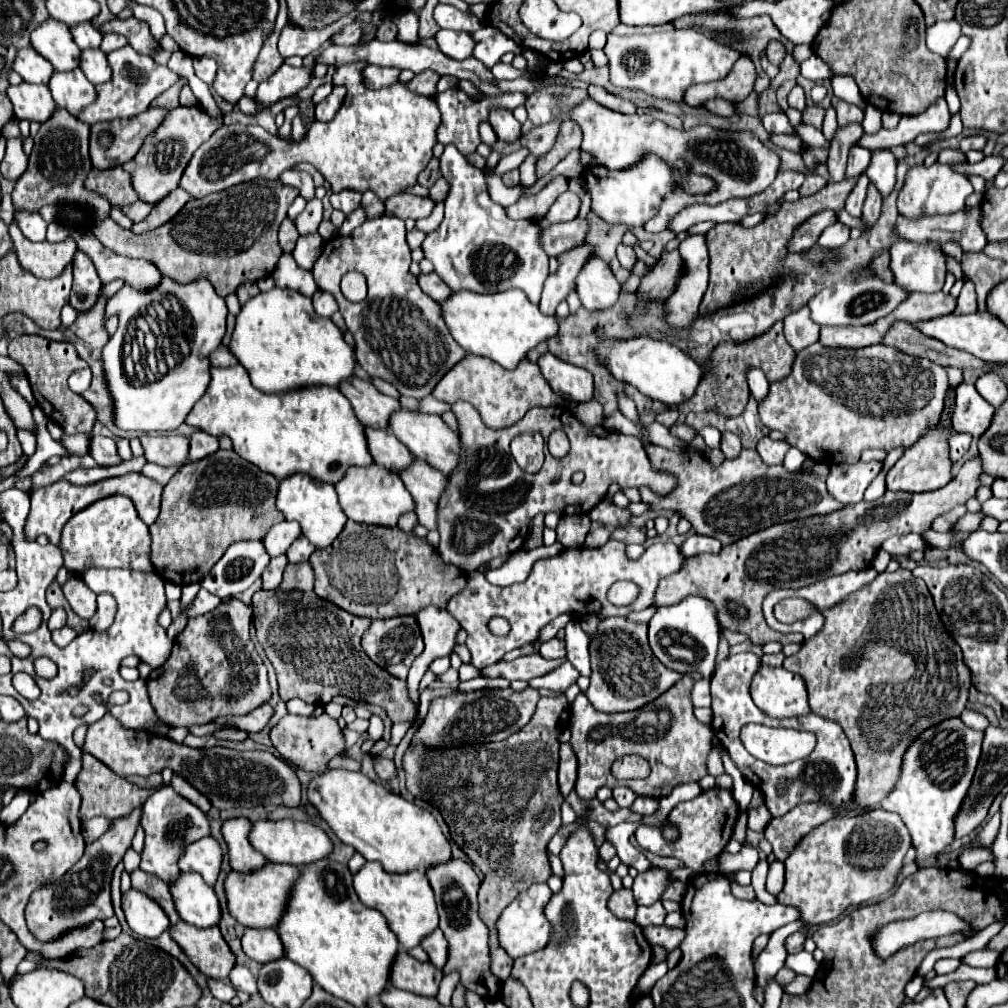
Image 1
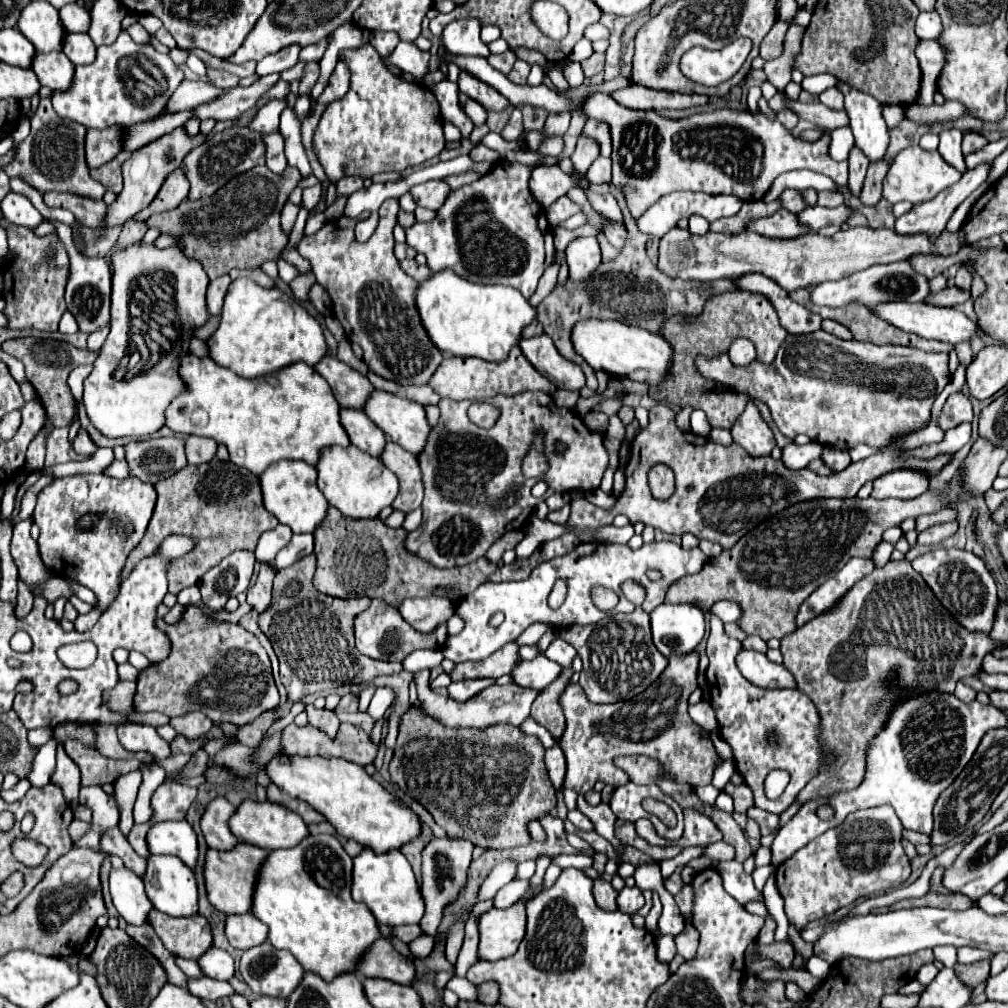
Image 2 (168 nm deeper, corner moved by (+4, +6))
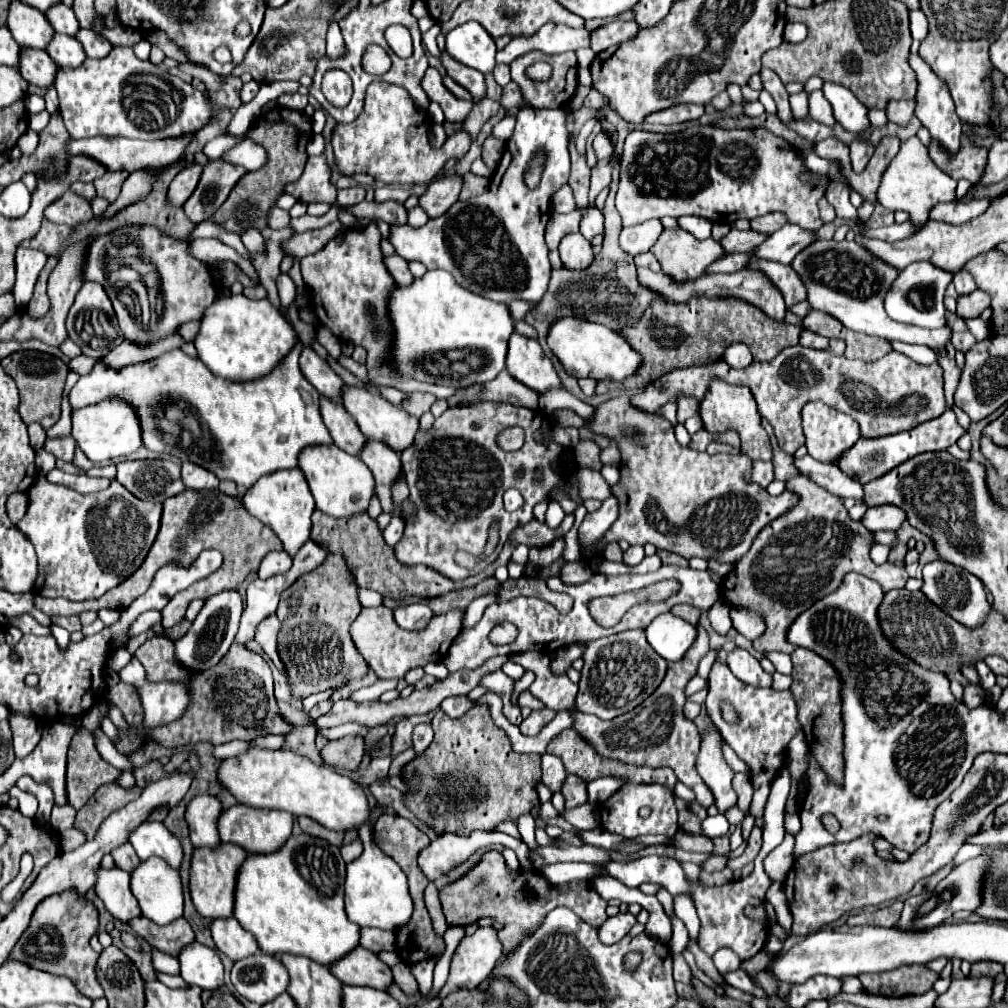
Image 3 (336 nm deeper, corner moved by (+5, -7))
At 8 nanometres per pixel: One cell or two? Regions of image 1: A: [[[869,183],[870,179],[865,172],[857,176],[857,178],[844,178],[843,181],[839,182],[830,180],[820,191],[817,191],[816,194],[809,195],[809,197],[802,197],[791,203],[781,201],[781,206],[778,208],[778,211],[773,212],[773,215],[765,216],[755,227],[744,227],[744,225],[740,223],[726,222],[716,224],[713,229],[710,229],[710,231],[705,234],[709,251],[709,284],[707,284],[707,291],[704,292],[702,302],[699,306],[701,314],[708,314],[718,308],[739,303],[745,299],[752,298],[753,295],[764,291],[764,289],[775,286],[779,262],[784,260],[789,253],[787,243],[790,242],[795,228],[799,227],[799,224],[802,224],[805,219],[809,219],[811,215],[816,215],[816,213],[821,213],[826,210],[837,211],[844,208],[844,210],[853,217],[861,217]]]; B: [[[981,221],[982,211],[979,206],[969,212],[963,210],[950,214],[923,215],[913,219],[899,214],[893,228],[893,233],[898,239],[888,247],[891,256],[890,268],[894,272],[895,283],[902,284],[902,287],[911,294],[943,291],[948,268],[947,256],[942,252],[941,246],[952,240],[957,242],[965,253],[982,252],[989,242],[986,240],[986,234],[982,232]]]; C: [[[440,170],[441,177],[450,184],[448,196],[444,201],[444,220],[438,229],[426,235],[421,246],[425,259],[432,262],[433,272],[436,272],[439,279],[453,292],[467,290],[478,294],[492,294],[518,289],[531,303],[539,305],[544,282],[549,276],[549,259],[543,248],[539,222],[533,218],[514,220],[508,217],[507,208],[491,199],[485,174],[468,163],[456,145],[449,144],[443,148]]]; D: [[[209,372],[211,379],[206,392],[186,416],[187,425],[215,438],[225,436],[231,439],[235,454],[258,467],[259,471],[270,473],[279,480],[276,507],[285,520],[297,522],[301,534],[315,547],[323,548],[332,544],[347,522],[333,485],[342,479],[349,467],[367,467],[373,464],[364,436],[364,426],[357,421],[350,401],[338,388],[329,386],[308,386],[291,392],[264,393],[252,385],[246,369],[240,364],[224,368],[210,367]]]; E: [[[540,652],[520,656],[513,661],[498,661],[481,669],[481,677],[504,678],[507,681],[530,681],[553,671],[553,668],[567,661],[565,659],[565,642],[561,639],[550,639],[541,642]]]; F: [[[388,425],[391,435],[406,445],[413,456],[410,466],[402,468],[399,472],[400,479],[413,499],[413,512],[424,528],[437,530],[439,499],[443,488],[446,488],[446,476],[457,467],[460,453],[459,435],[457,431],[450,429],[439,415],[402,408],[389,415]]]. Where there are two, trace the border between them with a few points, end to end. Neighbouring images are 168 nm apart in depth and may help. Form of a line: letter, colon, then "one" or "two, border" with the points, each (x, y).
A: two, border (857, 178), (847, 194), (843, 207)
B: two, border (898, 239), (916, 240), (918, 242), (935, 240), (940, 246)
C: one
D: two, border (279, 480), (293, 472), (303, 472), (313, 478), (328, 482), (332, 486)
E: two, border (538, 653), (544, 658), (551, 660), (564, 658)
F: two, border (413, 457), (417, 456), (445, 476)

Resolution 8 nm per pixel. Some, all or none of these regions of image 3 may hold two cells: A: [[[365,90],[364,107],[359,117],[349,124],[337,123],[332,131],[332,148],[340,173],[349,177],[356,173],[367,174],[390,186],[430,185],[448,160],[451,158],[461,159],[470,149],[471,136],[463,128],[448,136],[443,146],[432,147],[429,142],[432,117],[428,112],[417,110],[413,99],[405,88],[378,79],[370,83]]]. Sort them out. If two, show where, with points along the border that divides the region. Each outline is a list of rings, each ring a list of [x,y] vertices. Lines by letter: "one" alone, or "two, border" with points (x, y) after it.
A: one

